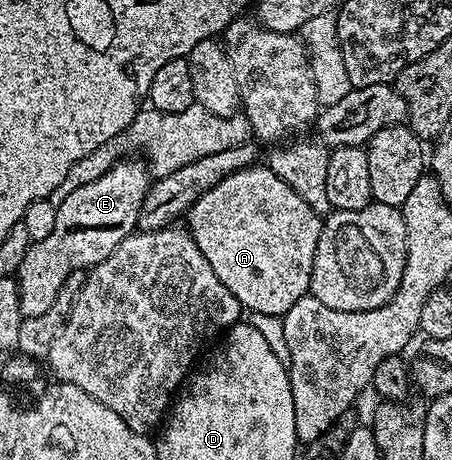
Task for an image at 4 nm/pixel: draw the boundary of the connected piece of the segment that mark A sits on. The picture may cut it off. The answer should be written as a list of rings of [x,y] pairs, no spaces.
[[[269,166],[244,167],[223,177],[223,181],[219,181],[219,185],[207,189],[207,193],[197,196],[196,201],[188,209],[188,219],[187,230],[192,235],[195,245],[199,245],[199,253],[203,253],[203,257],[207,257],[207,265],[211,265],[211,269],[215,269],[215,277],[219,277],[219,281],[223,281],[223,285],[227,285],[227,289],[231,289],[231,293],[240,301],[246,312],[283,317],[289,312],[291,305],[295,305],[295,301],[299,301],[304,295],[309,294],[311,269],[315,265],[315,249],[319,245],[323,219],[318,211],[311,209],[311,205],[307,205],[307,201],[303,201],[303,197],[299,197],[299,193],[295,193],[295,189],[291,189],[291,185],[287,185],[287,181],[283,181],[283,177],[275,174]]]

